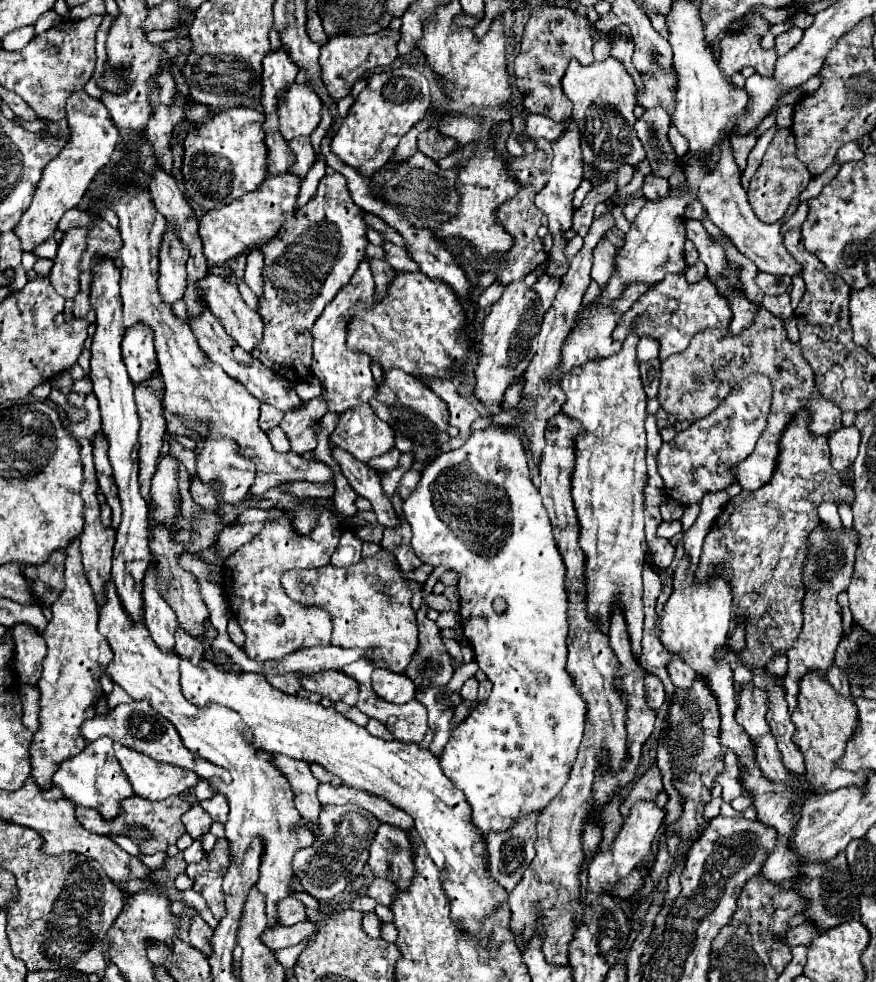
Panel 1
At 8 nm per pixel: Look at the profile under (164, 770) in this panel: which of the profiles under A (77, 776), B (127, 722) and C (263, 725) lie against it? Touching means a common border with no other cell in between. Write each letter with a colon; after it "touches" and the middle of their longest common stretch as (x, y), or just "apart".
A: touches (123, 770)
B: touches (158, 760)
C: apart

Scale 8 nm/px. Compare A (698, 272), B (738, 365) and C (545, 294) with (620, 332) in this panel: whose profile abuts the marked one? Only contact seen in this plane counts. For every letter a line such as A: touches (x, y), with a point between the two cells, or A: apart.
A: touches (692, 282)
B: touches (692, 338)
C: apart

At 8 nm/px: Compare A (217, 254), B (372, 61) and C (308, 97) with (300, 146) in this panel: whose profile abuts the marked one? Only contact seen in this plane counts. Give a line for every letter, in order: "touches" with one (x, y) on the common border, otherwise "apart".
A: touches (296, 175)
B: apart
C: touches (297, 137)

